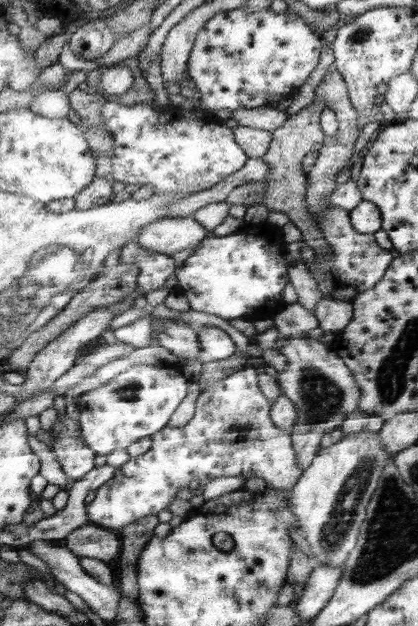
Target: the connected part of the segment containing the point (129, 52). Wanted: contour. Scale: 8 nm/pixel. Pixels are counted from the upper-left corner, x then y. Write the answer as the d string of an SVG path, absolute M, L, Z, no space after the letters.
M150 22L129 34L126 38L116 41L106 54L96 59L95 62L100 64L100 66L110 67L118 65L119 62L126 60L126 58L138 56L140 51L148 44L149 34Z

